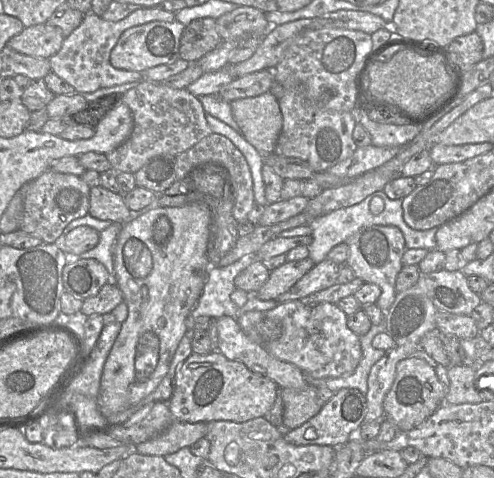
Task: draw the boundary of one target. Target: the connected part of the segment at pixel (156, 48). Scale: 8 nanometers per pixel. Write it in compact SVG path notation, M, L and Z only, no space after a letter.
M152 21L127 29L122 33L110 54L110 63L116 69L143 73L149 68L174 63L179 59L179 45L184 25L173 22Z

